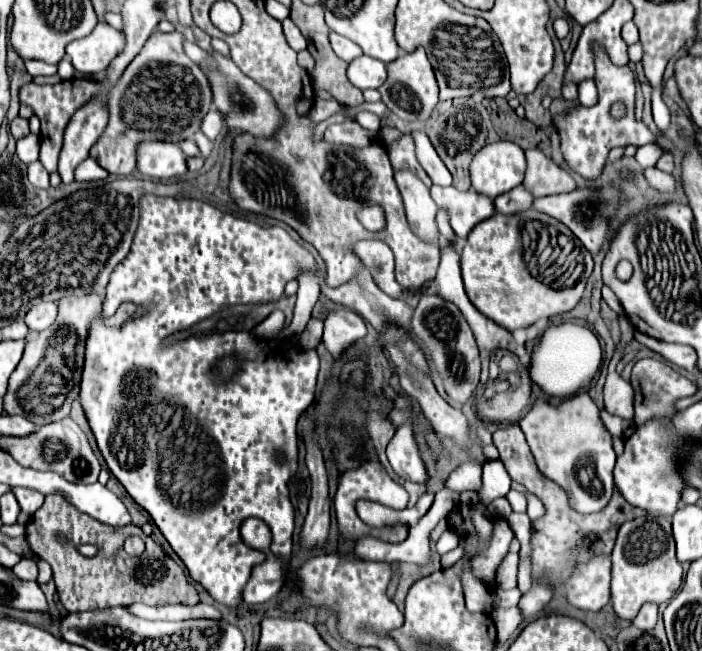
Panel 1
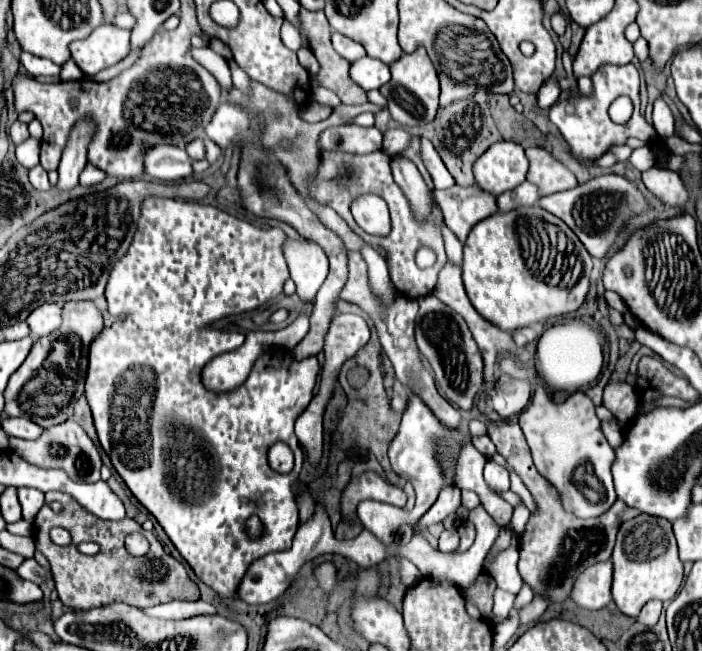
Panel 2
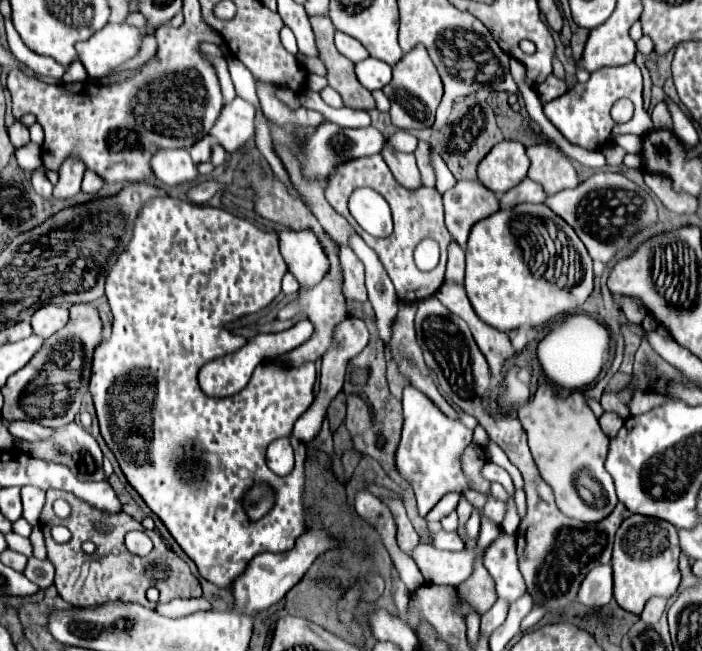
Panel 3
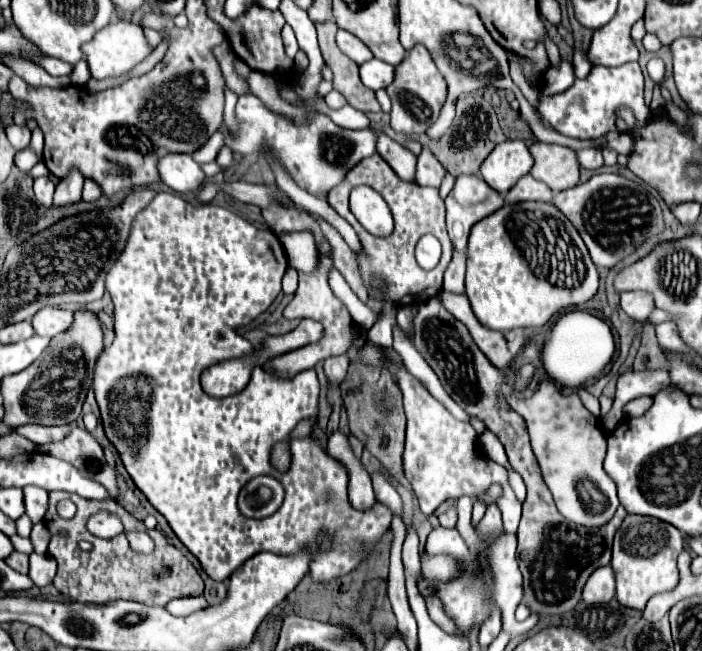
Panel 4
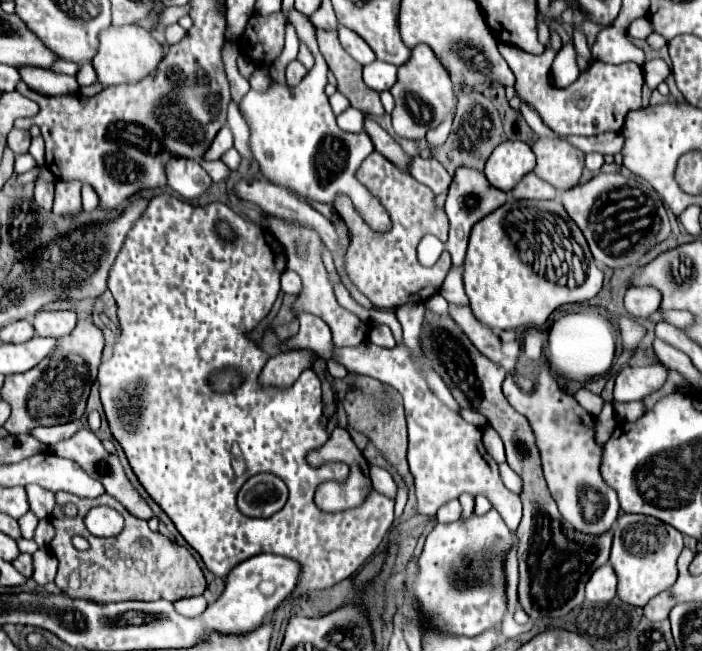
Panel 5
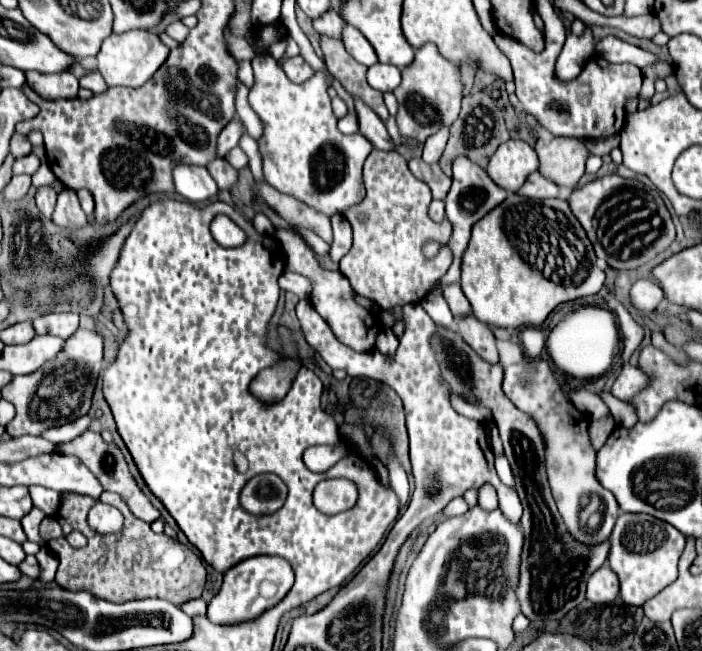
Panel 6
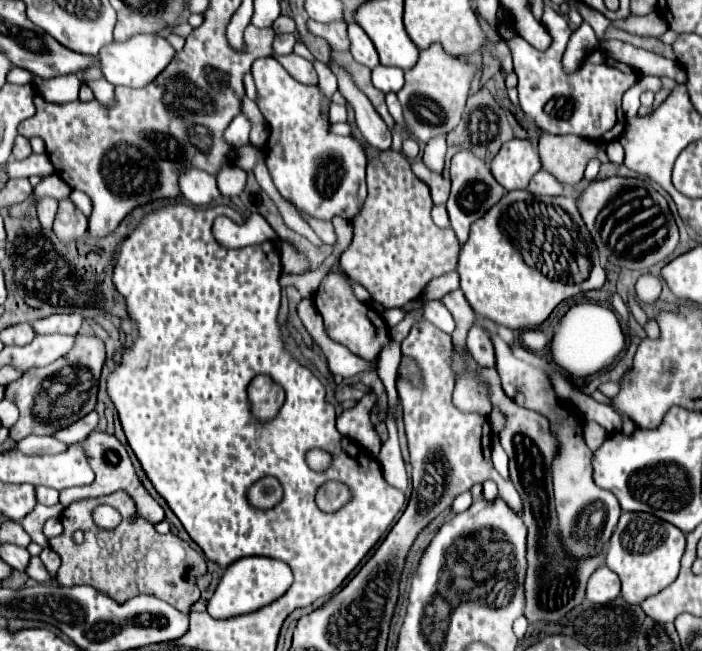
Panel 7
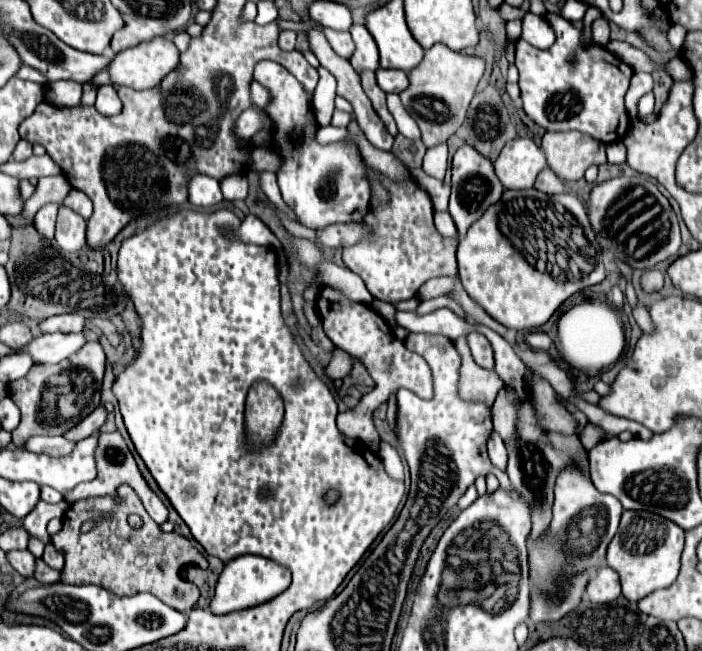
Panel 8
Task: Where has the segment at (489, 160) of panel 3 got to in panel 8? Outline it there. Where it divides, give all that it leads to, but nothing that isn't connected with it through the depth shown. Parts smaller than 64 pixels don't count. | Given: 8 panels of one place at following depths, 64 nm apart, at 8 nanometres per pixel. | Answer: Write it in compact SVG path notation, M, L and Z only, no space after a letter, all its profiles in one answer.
M516 138L516 140L508 142L502 148L502 152L496 158L496 162L494 162L494 172L496 172L498 180L502 182L502 186L504 188L516 188L516 190L520 190L520 188L532 188L536 176L544 168L546 168L546 158L544 158L542 150L534 144L532 138Z

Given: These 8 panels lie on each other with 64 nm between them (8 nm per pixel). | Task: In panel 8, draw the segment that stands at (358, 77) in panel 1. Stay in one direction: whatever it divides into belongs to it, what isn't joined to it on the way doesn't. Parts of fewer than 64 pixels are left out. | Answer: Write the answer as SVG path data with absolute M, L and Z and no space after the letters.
M378 68L376 70L376 84L384 90L384 92L402 92L408 86L408 76L402 70L384 70Z

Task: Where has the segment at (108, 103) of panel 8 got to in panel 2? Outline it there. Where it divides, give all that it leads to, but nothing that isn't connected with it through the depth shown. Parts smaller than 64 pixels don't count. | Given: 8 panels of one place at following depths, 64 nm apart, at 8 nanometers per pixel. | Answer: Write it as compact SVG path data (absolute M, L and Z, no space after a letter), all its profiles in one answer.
M66 60L66 62L62 64L60 78L62 78L62 80L80 80L80 78L84 78L84 74L78 70L78 66L76 66L74 60Z

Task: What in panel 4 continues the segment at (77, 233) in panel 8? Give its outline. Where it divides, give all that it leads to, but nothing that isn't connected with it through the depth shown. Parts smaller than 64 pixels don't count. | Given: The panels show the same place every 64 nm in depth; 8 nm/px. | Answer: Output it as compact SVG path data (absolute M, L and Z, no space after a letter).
M72 168L72 172L68 172L68 176L64 176L60 180L60 184L56 186L54 192L54 204L62 206L62 204L74 204L78 202L82 196L82 184L84 184L84 176L80 176L80 172L76 172L76 168Z

